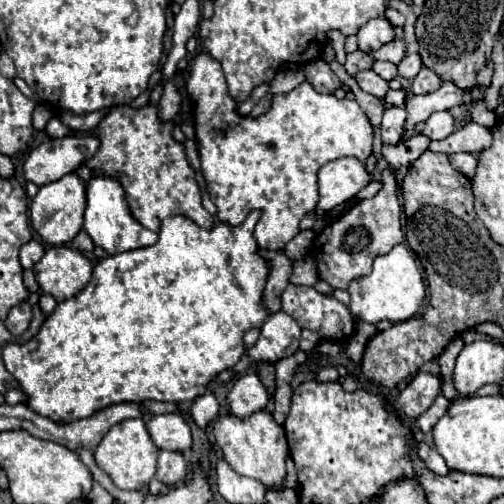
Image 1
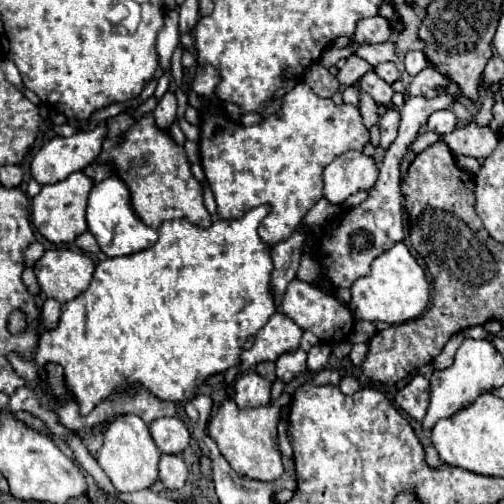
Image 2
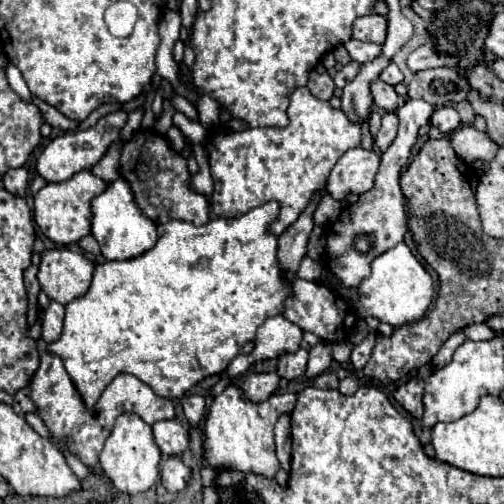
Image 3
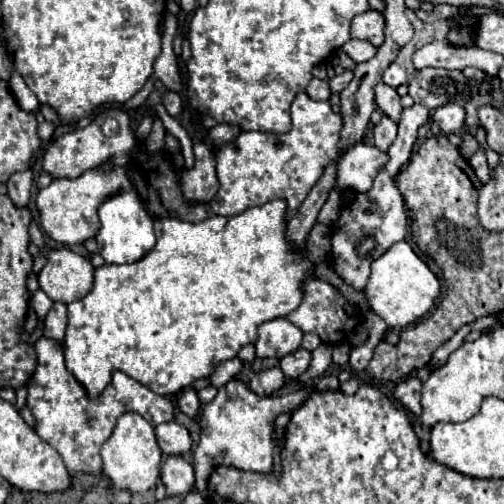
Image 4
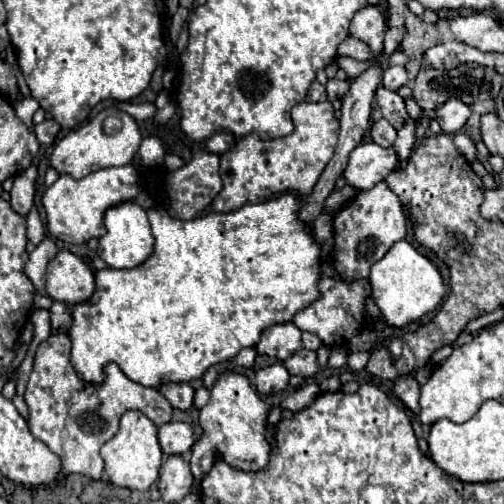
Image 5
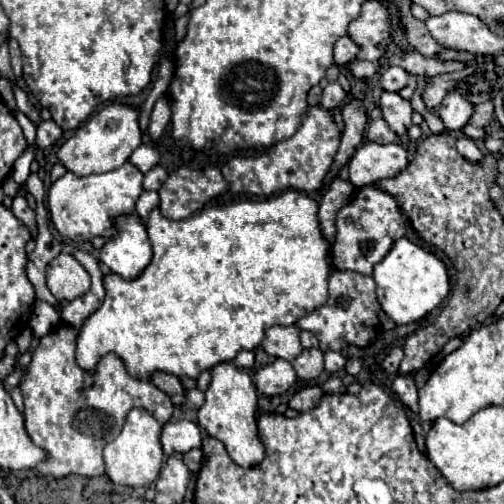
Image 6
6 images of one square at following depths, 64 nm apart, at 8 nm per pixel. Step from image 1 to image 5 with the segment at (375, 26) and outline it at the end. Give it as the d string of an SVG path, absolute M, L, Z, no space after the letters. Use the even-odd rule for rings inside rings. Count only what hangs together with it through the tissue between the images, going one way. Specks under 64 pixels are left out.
M366 4L360 12L356 12L352 24L350 24L350 34L372 50L372 56L378 56L384 46L384 32L386 32L386 18L378 10L378 6Z

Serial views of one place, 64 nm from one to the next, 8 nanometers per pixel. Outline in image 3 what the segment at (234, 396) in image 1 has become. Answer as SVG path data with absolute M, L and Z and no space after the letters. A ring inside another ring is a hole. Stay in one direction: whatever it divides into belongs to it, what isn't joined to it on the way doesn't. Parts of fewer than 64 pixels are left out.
M268 372L268 374L250 374L240 386L248 400L264 402L274 394L274 390L278 388L278 382L280 382L280 376L276 372Z

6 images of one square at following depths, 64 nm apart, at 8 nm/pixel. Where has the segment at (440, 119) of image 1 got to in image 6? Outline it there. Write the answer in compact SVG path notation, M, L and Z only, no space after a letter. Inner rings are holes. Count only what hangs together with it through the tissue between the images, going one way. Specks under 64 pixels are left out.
M452 90L444 98L444 102L442 102L440 110L438 110L438 116L442 118L446 130L458 132L470 120L472 110L474 110L474 106L464 98L464 94Z

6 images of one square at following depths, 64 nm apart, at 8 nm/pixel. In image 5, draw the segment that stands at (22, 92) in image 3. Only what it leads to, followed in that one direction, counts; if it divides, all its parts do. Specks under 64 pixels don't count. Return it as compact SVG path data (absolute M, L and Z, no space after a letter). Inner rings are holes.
M24 96L24 100L18 100L14 110L16 110L16 116L28 126L28 130L32 132L34 130L34 122L32 122L32 114L38 110L38 102L32 98L32 96Z

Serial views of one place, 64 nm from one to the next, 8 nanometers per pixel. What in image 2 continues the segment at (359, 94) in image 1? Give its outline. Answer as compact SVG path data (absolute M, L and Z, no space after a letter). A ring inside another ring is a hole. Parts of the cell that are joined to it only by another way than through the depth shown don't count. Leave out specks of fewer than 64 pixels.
M360 90L360 112L362 112L362 120L364 120L366 128L374 126L378 122L378 118L380 118L378 104L368 94L364 94L362 90Z

